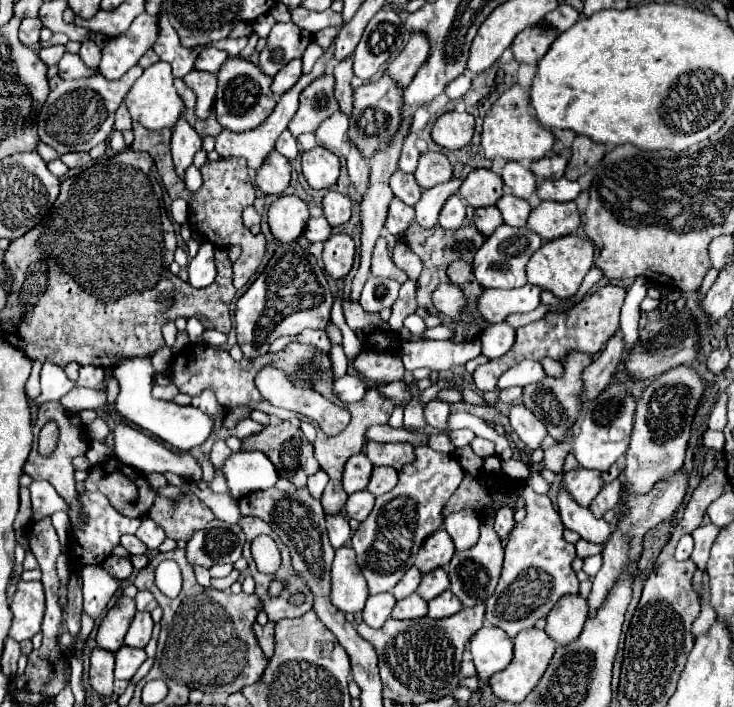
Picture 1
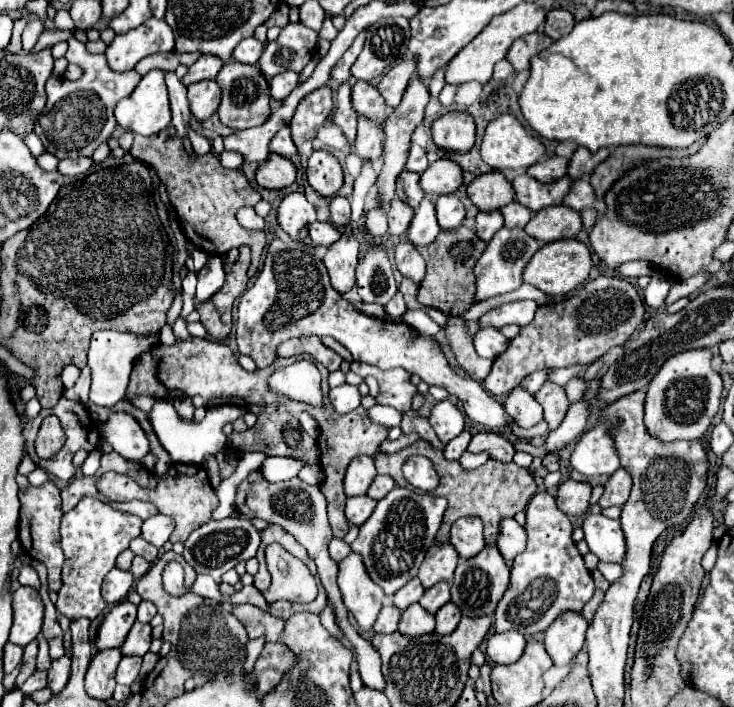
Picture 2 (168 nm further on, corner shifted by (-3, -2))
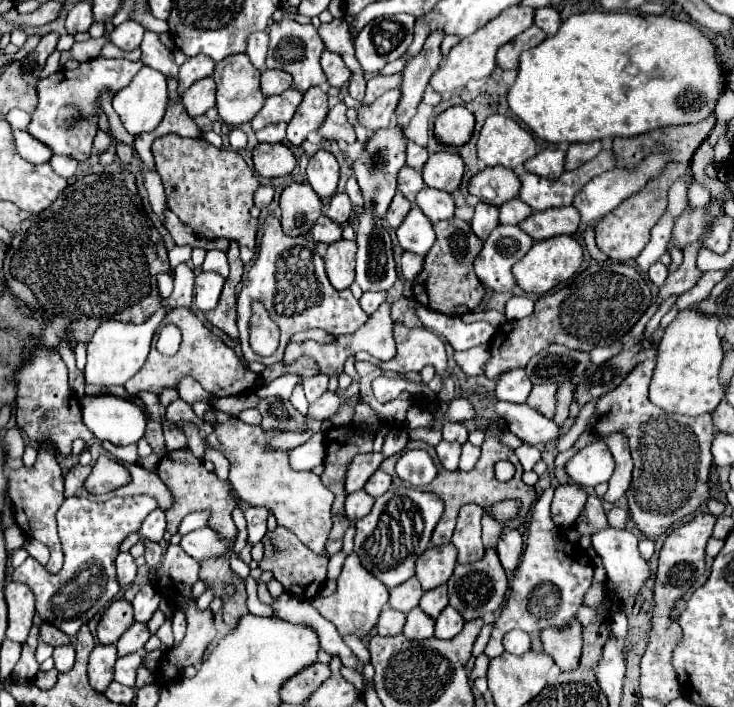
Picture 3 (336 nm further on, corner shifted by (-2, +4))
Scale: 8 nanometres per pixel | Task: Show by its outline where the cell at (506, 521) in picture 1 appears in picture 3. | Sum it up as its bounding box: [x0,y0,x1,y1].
[497,528,523,572]

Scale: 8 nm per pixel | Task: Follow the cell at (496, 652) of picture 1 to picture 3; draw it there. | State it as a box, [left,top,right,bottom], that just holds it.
[503,630,531,654]

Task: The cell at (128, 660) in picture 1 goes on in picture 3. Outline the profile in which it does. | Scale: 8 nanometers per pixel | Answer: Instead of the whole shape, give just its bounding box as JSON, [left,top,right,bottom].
[115,654,143,686]

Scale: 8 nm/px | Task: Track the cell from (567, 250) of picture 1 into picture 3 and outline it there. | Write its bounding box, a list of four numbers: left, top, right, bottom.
[513,236,583,294]

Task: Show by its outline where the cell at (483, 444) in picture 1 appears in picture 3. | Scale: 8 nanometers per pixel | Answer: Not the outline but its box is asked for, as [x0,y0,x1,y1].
[459,444,479,470]

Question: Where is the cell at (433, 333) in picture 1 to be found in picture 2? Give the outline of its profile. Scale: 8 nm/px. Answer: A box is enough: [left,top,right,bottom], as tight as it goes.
[474,228,538,303]

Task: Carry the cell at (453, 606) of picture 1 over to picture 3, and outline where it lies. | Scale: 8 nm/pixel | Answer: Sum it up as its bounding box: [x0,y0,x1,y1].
[435,606,465,640]

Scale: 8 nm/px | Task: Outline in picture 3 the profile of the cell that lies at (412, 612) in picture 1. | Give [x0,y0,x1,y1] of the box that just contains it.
[403,608,435,640]

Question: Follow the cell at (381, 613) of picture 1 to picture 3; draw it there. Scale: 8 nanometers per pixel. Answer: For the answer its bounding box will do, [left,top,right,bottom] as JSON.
[377,608,405,636]

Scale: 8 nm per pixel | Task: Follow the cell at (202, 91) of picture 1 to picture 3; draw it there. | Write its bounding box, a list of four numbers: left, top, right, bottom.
[181,76,215,118]

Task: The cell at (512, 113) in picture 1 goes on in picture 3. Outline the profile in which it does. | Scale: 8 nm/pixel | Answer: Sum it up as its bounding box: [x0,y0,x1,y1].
[477,114,537,168]

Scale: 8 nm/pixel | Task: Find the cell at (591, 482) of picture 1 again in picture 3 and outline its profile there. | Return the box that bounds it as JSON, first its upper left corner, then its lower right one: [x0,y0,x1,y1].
[551,484,587,530]

